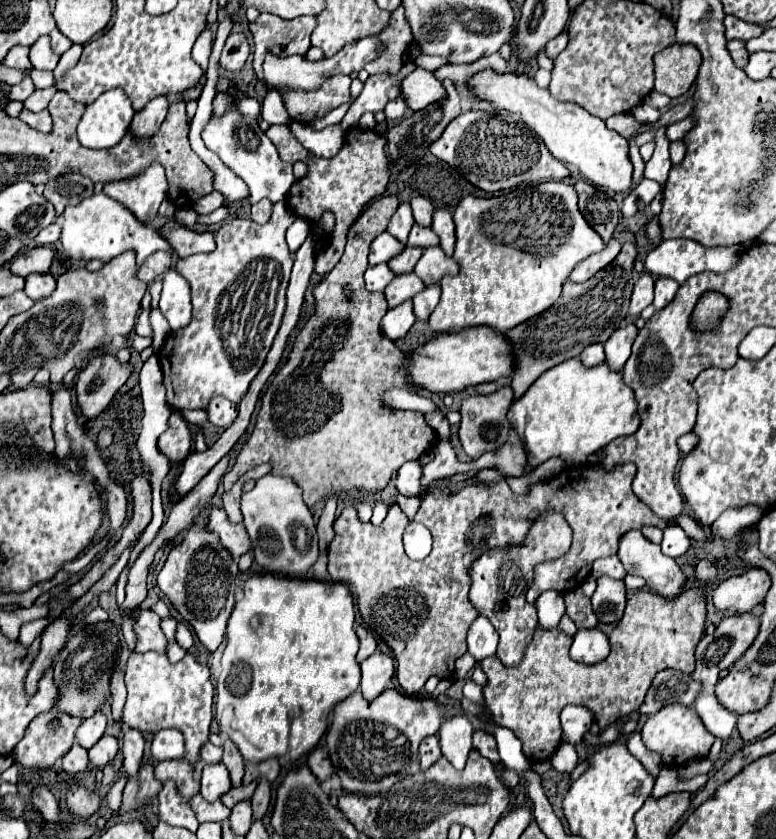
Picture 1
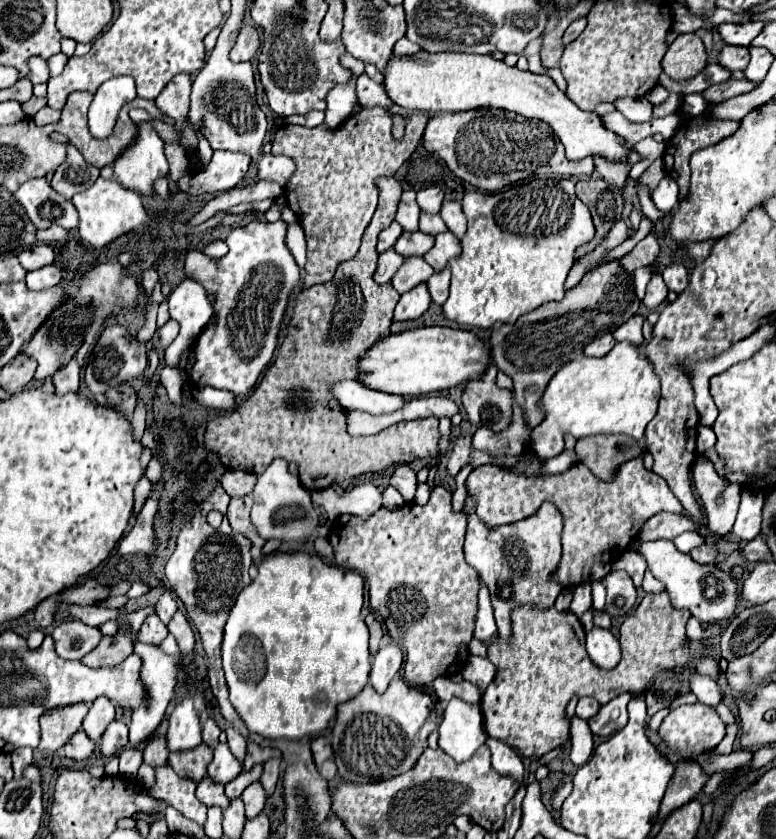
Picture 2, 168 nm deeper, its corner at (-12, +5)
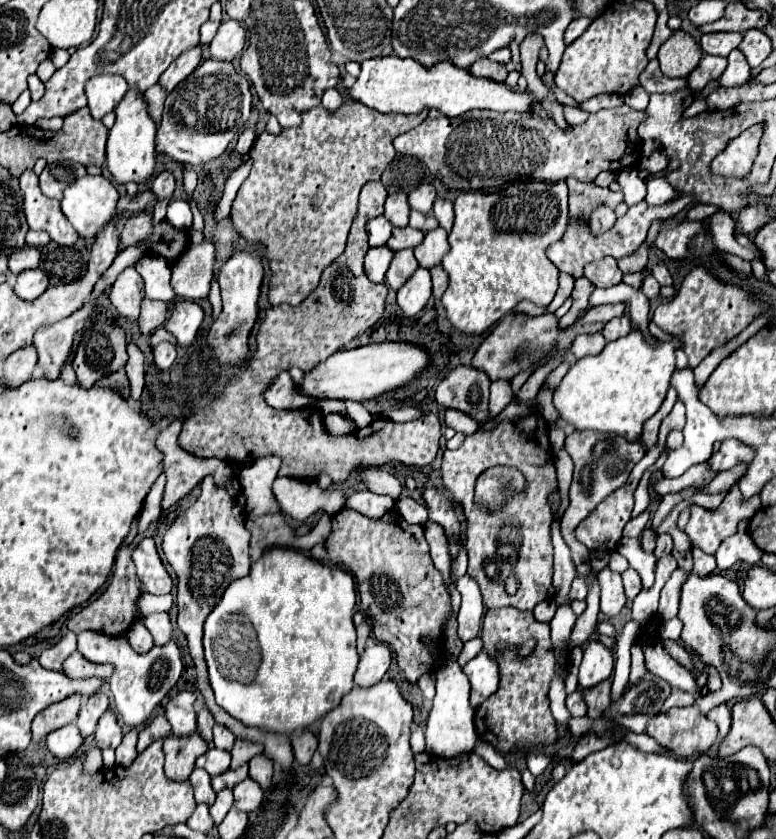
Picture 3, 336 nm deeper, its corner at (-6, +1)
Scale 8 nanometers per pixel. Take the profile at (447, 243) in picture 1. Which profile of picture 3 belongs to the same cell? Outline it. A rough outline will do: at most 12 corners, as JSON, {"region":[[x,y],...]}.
{"region":[[436,199],[432,213],[442,229],[452,229],[454,211],[446,199]]}

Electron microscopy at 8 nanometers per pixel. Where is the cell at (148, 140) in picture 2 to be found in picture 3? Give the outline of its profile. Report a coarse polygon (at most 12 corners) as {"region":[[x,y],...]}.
{"region":[[138,91],[116,107],[106,167],[116,183],[146,183],[156,125]]}

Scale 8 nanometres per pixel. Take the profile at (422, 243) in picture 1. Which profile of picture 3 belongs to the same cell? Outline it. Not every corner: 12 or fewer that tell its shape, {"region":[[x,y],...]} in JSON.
{"region":[[410,213],[410,227],[426,231],[436,229],[432,213]]}

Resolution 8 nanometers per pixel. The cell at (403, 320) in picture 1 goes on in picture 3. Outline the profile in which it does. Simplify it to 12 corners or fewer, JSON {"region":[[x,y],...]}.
{"region":[[420,267],[400,289],[398,305],[414,317],[430,299],[430,271]]}

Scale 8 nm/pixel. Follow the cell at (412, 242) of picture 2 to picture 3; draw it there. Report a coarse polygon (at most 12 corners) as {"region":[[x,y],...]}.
{"region":[[412,227],[394,229],[388,239],[392,251],[418,247],[424,233]]}

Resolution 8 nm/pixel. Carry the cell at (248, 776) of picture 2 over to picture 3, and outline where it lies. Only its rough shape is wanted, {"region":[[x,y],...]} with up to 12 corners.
{"region":[[248,765],[214,777],[214,791],[234,789],[248,779]]}

